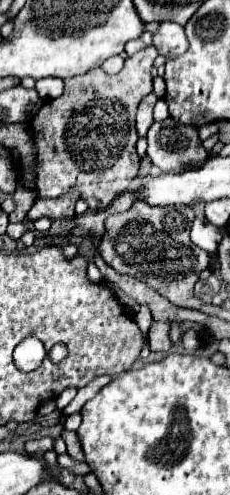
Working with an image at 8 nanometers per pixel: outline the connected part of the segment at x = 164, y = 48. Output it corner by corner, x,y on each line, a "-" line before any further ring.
161,22
161,28
153,34
153,46
159,54
173,58
181,56
187,50
187,38
181,24
175,22

